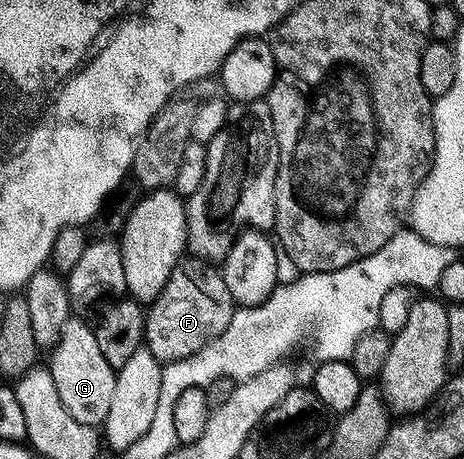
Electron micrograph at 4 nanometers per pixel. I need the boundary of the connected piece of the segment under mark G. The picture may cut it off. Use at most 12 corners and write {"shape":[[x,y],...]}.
{"shape":[[70,318],[48,353],[55,390],[79,422],[101,426],[117,374],[93,328]]}

